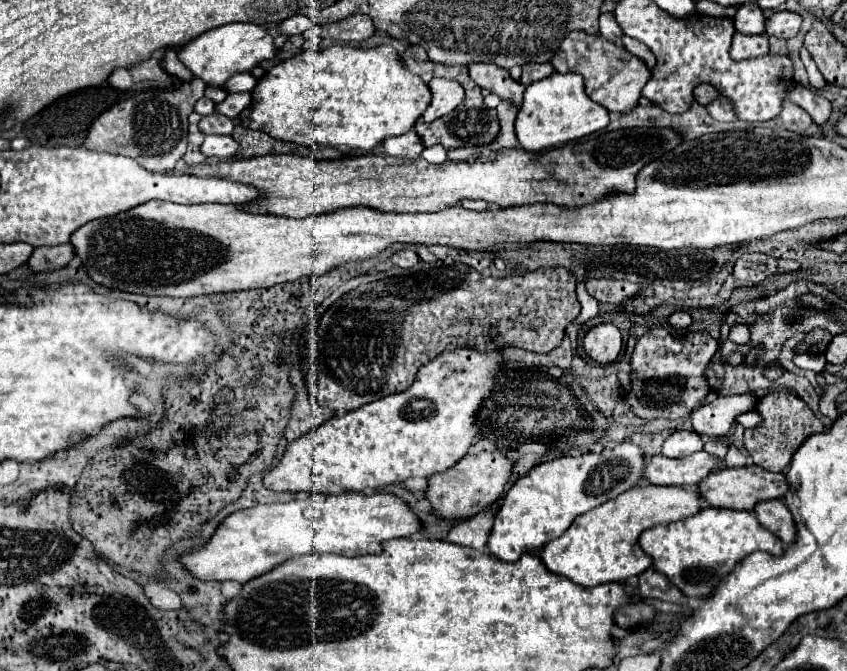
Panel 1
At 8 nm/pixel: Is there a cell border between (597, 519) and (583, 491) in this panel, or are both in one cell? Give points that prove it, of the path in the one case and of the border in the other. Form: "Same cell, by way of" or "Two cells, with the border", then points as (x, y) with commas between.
Two cells, with the border (562, 537), (562, 534), (569, 530), (572, 522), (578, 516), (597, 509), (604, 502), (617, 498), (620, 494), (626, 493), (627, 490)

